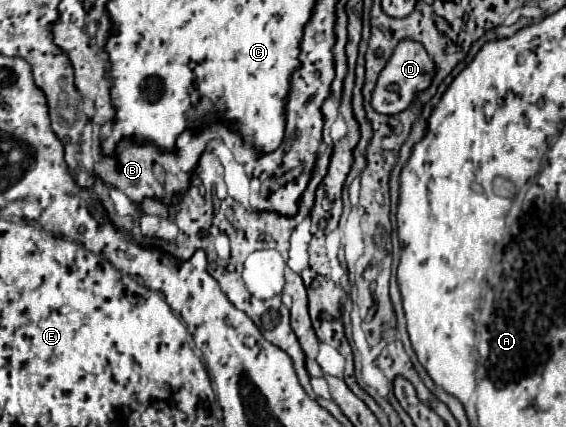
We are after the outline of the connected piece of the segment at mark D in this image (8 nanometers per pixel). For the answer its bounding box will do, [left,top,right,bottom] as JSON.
[370,40,434,114]

